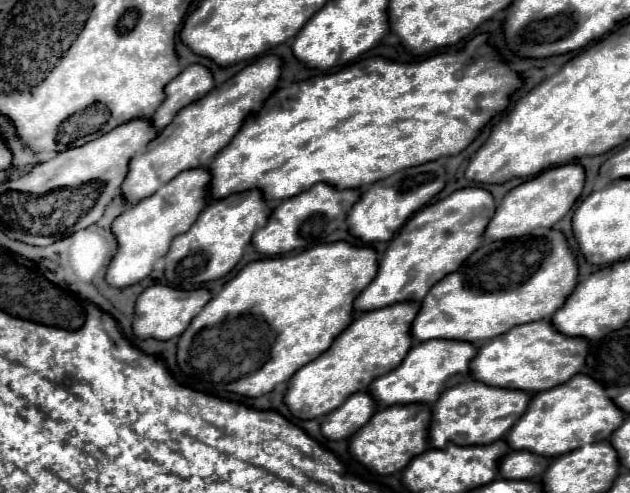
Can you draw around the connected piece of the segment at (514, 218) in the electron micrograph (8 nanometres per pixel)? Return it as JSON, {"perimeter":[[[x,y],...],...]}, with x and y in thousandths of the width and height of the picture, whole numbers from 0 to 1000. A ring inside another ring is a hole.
{"perimeter":[[[922,335],[878,339],[846,363],[830,367],[827,375],[814,379],[789,416],[786,436],[776,448],[767,481],[779,489],[795,489],[837,477],[852,460],[878,460],[910,420],[910,412],[925,387],[925,371],[929,371],[929,347]]]}

